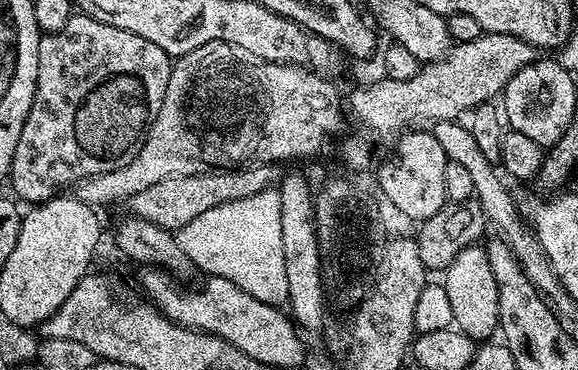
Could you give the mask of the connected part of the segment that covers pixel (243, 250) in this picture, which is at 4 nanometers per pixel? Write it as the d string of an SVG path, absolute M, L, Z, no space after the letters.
M271 189L252 193L252 197L240 197L240 201L228 201L224 205L216 205L216 209L208 209L208 213L200 213L196 221L188 221L176 238L182 244L184 253L191 264L198 267L207 276L228 278L233 285L259 298L270 306L281 308L289 304L288 273L284 273L284 240L280 237L280 197L278 191Z

